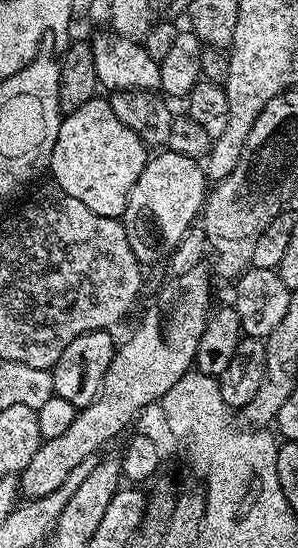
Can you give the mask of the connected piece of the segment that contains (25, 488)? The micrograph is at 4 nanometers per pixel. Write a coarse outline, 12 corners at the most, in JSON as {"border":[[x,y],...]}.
{"border":[[202,265],[174,275],[118,343],[94,400],[17,476],[61,488],[192,369],[212,309]]}

